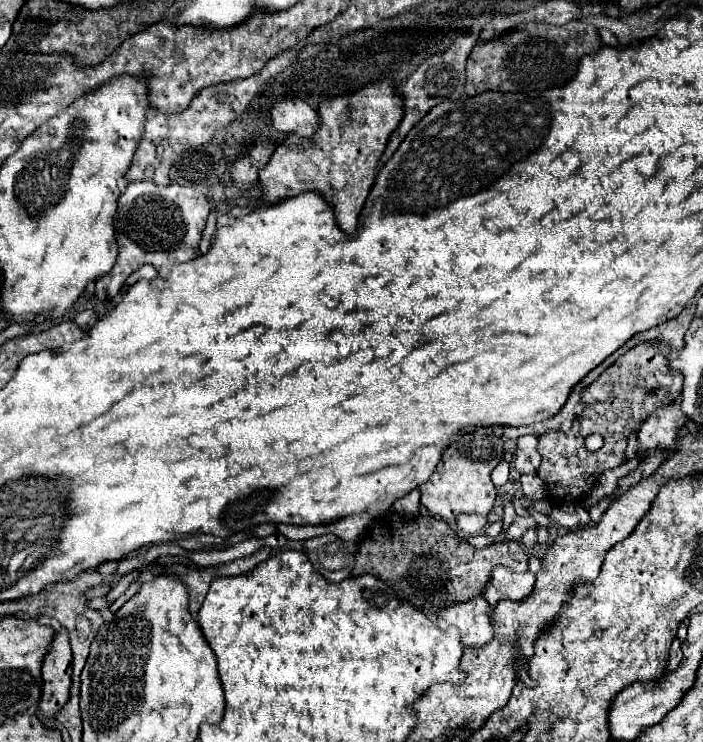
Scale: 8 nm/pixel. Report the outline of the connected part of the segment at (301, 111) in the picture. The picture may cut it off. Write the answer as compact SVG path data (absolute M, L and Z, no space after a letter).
M283 97L275 103L273 111L273 127L283 133L303 135L311 139L319 127L319 115L305 101L297 97Z

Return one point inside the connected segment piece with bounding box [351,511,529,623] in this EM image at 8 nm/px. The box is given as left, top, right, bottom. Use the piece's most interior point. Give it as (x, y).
(420, 556)

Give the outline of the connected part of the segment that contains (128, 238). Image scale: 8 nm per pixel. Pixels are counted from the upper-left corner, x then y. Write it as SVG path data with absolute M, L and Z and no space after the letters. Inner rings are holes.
M151 181L129 183L127 191L119 197L119 207L117 207L117 213L115 213L115 237L117 237L117 245L119 245L117 263L105 277L95 281L95 297L101 299L101 301L109 301L115 295L119 295L127 277L145 263L151 263L161 275L165 275L175 265L191 261L193 257L197 257L199 255L199 239L201 239L201 233L205 229L205 221L207 221L209 211L211 211L211 207L209 207L207 197L203 193L199 193L197 189L193 191L191 187L187 189L187 187L173 187L171 185L169 191L163 193Z

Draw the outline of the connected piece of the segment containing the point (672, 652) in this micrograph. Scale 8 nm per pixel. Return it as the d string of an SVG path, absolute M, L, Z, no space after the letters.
M673 639L671 649L669 649L669 657L667 657L667 667L669 667L669 671L675 669L675 667L679 665L679 661L681 661L681 643L679 643L679 639Z

